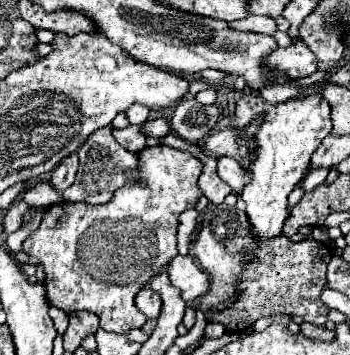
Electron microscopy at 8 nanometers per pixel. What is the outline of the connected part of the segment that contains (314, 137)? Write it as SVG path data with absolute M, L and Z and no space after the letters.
M260 94L243 95L236 103L234 112L234 127L241 129L246 126L255 115L265 113L264 125L256 135L256 151L250 171L254 173L250 189L242 191L242 199L248 203L246 213L252 223L252 229L258 237L276 237L282 233L286 213L286 199L294 185L306 175L310 167L310 157L322 139L332 131L330 121L330 105L324 101L322 95L298 97L284 101L280 105L270 105Z

